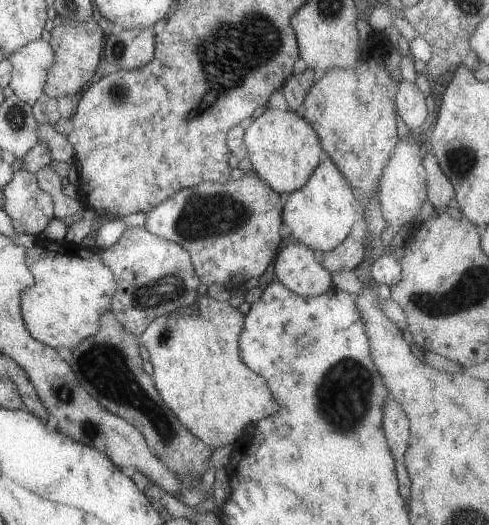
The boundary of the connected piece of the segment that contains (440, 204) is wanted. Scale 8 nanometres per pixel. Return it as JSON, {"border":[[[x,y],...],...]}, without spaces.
{"border":[[[431,151],[423,153],[423,166],[427,173],[427,199],[436,209],[434,215],[446,212],[450,201],[456,195],[453,183],[446,177]]]}

